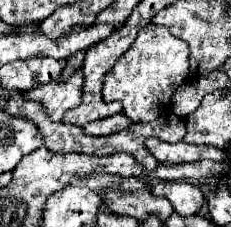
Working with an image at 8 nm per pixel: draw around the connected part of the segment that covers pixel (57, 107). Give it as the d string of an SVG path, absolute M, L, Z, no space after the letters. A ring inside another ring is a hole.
M75 69L75 73L67 81L51 81L45 85L37 85L35 89L27 91L25 97L33 101L41 101L45 105L45 113L53 121L61 121L61 117L67 113L67 109L81 105L83 95L83 69Z

